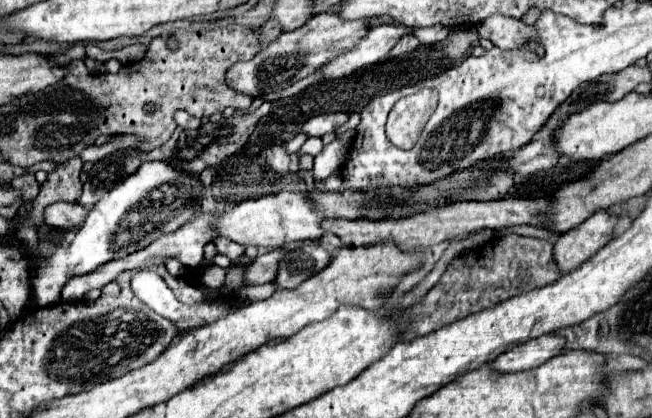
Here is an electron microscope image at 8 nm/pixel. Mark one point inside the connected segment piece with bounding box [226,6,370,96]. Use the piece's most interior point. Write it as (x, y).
(296, 54)

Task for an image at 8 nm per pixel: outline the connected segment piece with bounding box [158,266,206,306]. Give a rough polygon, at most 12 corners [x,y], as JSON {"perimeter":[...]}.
{"perimeter":[[164,266],[158,274],[170,286],[180,302],[192,304],[206,302],[200,288],[172,278]]}

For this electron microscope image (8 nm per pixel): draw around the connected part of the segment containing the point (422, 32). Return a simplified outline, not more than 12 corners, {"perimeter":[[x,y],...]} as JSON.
{"perimeter":[[446,26],[414,28],[420,44],[434,44],[448,36]]}

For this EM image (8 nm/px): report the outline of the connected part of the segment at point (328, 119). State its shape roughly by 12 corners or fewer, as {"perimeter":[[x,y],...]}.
{"perimeter":[[346,112],[318,114],[300,128],[306,136],[336,132],[348,120]]}

